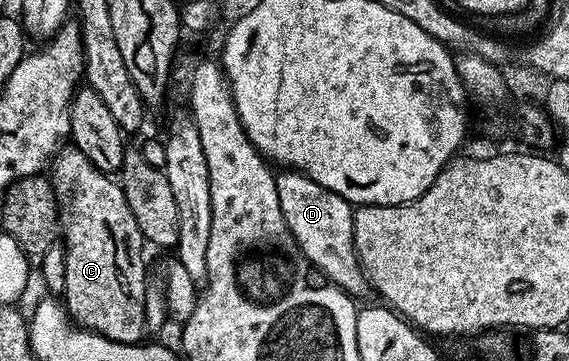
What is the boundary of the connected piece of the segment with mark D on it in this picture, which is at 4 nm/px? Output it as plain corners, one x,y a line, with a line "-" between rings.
284,170
281,173
276,176
278,206
282,206
282,218
286,218
286,226
290,226
300,253
331,283
349,296
360,298
364,291
369,291
370,285
356,253
353,205
334,194
334,190
326,190
326,186
314,182
305,172

